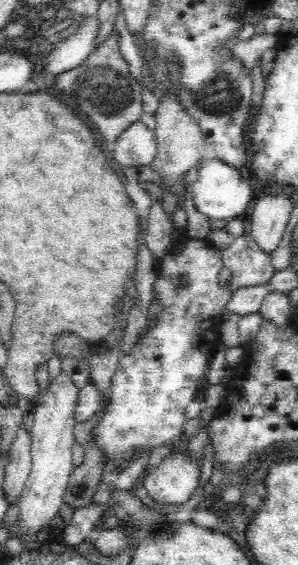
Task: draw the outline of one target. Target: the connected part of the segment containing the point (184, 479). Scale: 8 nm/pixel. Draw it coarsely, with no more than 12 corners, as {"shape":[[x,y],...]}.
{"shape":[[178,448],[143,488],[169,511],[190,500],[198,467]]}

